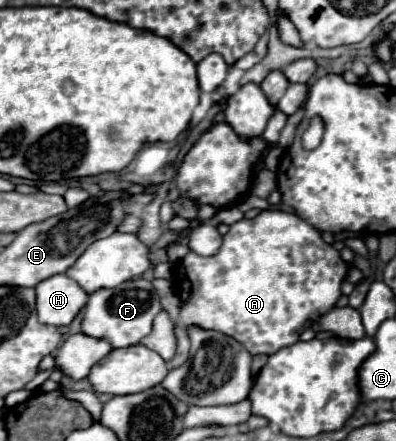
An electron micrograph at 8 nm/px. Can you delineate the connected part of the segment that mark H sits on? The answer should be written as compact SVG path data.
M55 275L37 287L37 315L47 325L69 325L87 303L87 293L67 275Z

